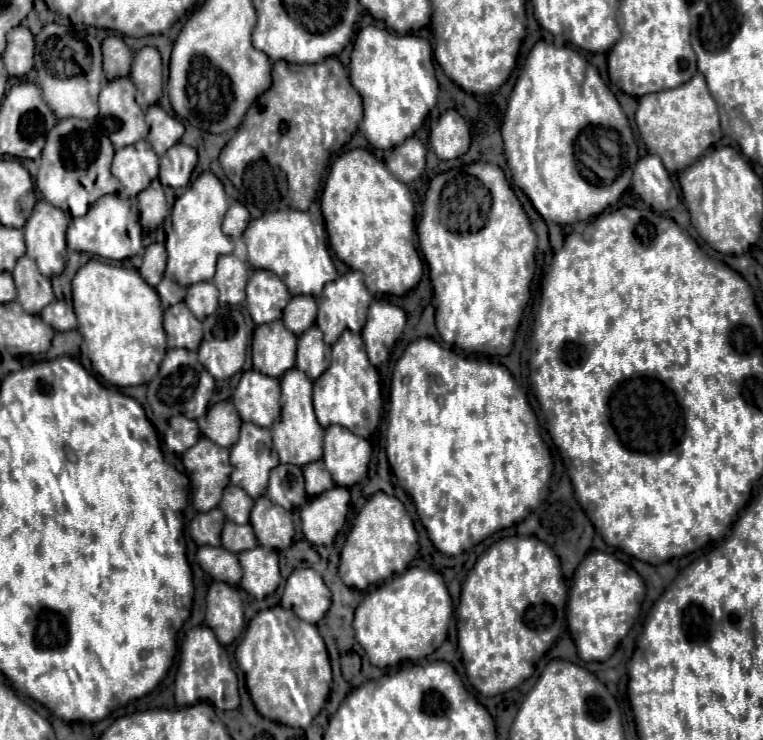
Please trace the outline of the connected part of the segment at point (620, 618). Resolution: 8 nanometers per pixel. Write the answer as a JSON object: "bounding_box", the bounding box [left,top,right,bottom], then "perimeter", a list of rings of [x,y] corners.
{"bounding_box":[568,550,644,662],"perimeter":[[[596,550],[590,552],[574,572],[574,586],[570,590],[570,600],[568,600],[568,630],[574,638],[574,644],[578,648],[580,658],[584,662],[594,662],[594,660],[604,662],[604,660],[608,660],[616,652],[620,640],[632,628],[632,620],[636,618],[642,600],[644,600],[644,582],[634,568],[626,566],[624,562],[620,562],[612,554],[596,552]]]}

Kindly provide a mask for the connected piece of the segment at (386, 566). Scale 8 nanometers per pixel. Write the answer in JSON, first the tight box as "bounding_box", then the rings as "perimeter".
{"bounding_box":[338,492,418,590],"perimeter":[[[376,492],[368,498],[366,506],[358,512],[352,530],[346,536],[346,544],[340,552],[338,576],[350,588],[366,590],[370,584],[382,582],[392,574],[406,570],[418,554],[418,534],[404,510],[404,504],[396,496]]]}

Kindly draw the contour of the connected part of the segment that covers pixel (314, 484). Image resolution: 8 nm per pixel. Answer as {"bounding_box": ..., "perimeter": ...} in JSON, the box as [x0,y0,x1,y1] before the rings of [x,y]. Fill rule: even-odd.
{"bounding_box":[304,462,334,496],"perimeter":[[[310,462],[304,466],[304,478],[306,478],[306,492],[308,496],[318,496],[320,492],[334,486],[334,480],[330,472],[324,468],[324,462]]]}

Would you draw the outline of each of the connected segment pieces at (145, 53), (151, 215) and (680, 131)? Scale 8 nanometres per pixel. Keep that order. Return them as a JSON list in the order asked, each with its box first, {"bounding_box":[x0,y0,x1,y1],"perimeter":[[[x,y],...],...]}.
[{"bounding_box":[130,46,164,104],"perimeter":[[[144,46],[134,54],[130,80],[136,84],[138,92],[144,94],[144,104],[156,104],[164,88],[164,66],[160,52],[154,46]]]},{"bounding_box":[138,180,168,230],"perimeter":[[[152,180],[152,184],[144,192],[140,192],[138,208],[140,224],[144,230],[154,230],[164,222],[164,218],[168,216],[168,204],[158,180]]]},{"bounding_box":[636,56,722,172],"perimeter":[[[697,56],[696,76],[694,76],[692,80],[688,80],[686,84],[682,84],[682,86],[678,86],[678,88],[672,88],[672,90],[662,90],[662,92],[654,92],[654,94],[646,94],[646,96],[642,96],[642,98],[640,98],[640,102],[638,102],[638,110],[636,110],[636,126],[638,126],[638,132],[640,132],[640,136],[642,136],[642,140],[644,140],[644,144],[646,144],[646,148],[648,148],[648,152],[650,152],[650,154],[656,154],[656,156],[660,156],[660,158],[662,158],[662,164],[666,166],[666,170],[668,170],[668,172],[678,172],[678,170],[684,170],[684,168],[686,168],[686,166],[690,166],[690,164],[692,164],[694,160],[698,160],[698,158],[702,156],[702,152],[704,152],[706,148],[710,148],[710,146],[712,146],[714,142],[718,142],[718,140],[720,140],[720,136],[722,136],[722,132],[720,132],[720,120],[718,120],[718,104],[714,102],[714,98],[712,98],[712,96],[710,96],[710,92],[708,92],[708,86],[706,86],[706,80],[704,80],[704,74],[700,74],[700,72],[698,72],[698,56]]]}]

